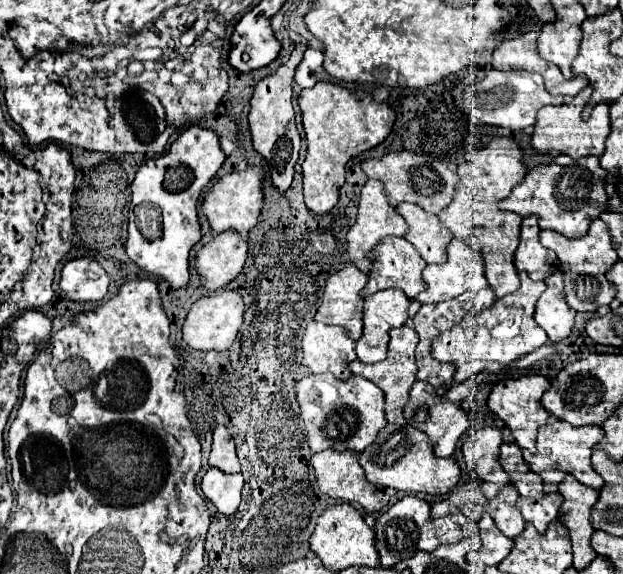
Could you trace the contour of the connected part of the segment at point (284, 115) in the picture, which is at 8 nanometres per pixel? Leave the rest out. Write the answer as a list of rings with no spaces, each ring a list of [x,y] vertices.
[[[302,41],[294,43],[294,51],[290,55],[290,61],[286,65],[278,67],[278,71],[274,75],[264,77],[256,85],[254,95],[250,99],[248,121],[250,121],[254,149],[258,153],[262,153],[262,157],[268,161],[272,181],[274,181],[276,189],[280,189],[280,191],[286,191],[290,187],[292,177],[294,177],[294,165],[296,165],[298,153],[300,153],[300,135],[296,131],[296,113],[292,107],[292,81],[294,81],[296,67],[302,61],[302,53],[306,49],[308,49],[306,43],[302,43]]]

